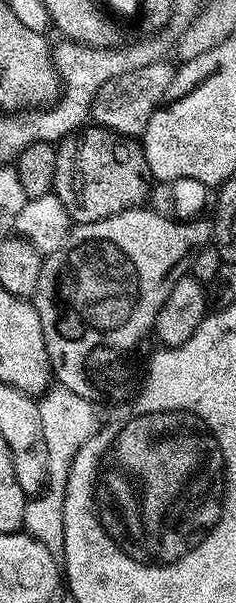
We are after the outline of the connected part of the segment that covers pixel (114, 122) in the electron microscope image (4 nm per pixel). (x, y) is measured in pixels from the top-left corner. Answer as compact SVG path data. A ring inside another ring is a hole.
M167 60L150 62L141 68L133 68L133 72L125 72L113 80L109 80L97 92L91 105L91 118L94 125L104 126L118 134L141 136L147 127L149 116L164 105L169 84L173 84L176 67L170 66Z

